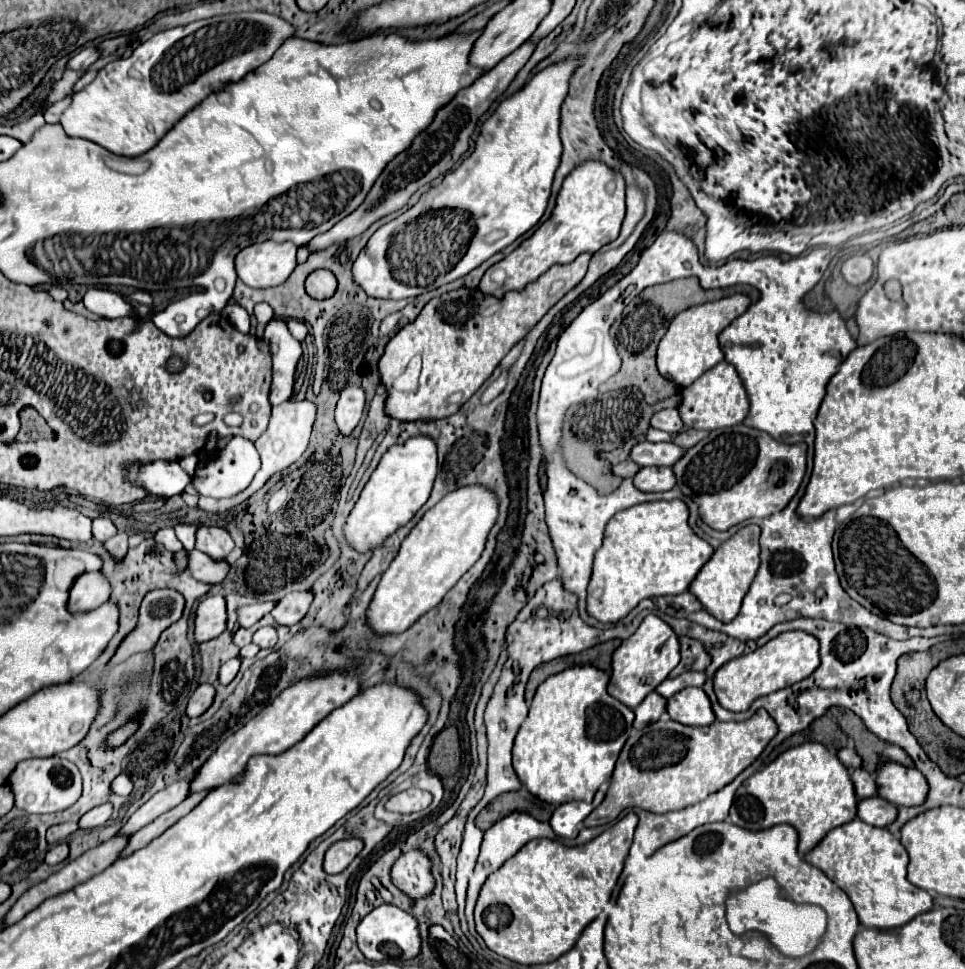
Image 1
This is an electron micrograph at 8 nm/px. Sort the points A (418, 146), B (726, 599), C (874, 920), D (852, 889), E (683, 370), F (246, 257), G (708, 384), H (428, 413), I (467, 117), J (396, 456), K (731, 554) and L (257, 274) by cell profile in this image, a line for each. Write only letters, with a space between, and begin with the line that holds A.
A I
B K
C D
E
F L
G
H
J

